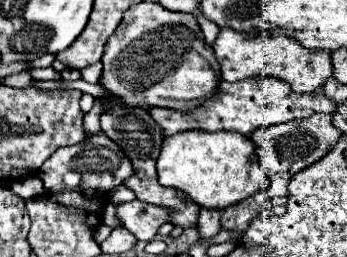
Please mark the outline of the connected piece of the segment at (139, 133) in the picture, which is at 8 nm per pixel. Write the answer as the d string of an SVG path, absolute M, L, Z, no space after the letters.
M109 103L109 109L101 115L101 131L115 141L125 155L129 157L129 161L133 163L135 173L123 183L127 189L131 189L139 201L145 203L155 203L161 207L171 207L173 213L173 223L181 225L181 227L191 227L197 223L197 215L199 215L199 205L195 205L193 201L189 201L189 197L185 197L185 193L177 191L177 189L169 189L169 187L161 187L157 181L157 171L155 171L155 159L159 155L161 143L163 143L163 129L161 125L157 125L151 117L151 113L147 109L141 107L129 107L129 105L119 105L119 103Z

